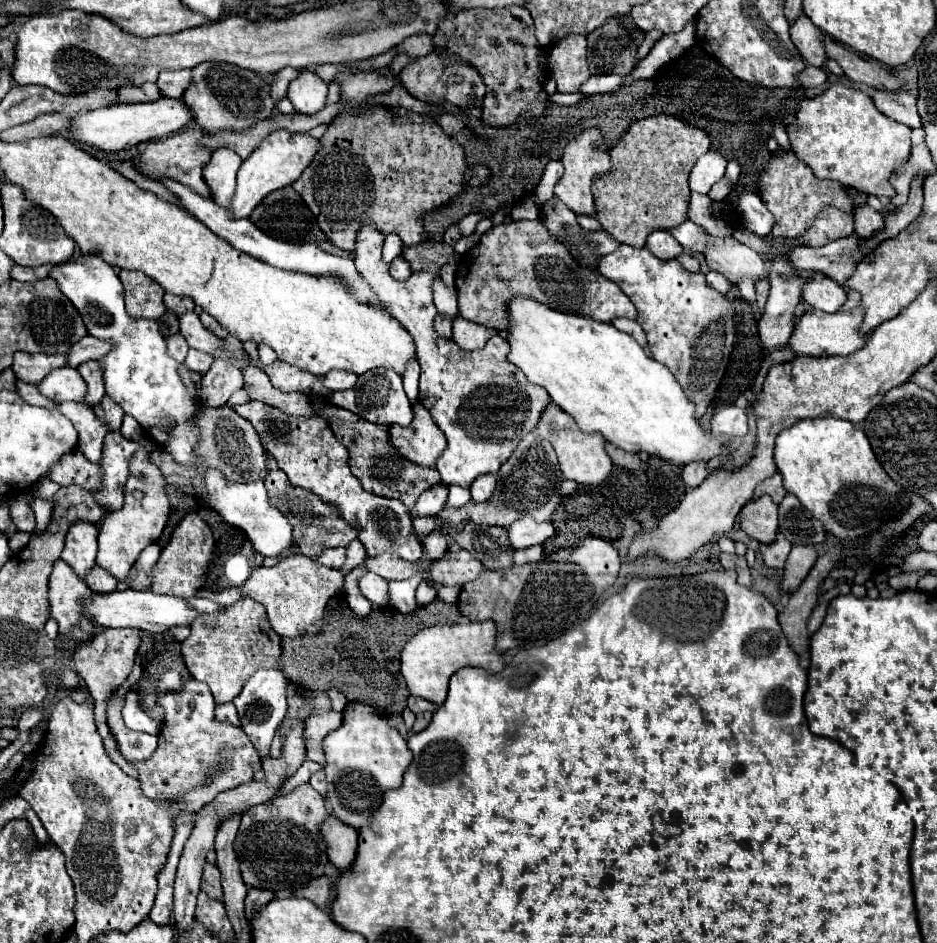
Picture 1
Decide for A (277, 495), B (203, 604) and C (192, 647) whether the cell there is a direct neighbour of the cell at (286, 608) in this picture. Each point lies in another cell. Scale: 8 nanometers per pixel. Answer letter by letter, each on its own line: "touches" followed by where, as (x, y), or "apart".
A: touches (306, 555)
B: touches (211, 599)
C: touches (263, 607)

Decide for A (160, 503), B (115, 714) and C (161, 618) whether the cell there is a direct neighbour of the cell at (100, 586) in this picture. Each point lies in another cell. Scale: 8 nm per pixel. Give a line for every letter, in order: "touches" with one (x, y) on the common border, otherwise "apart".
A: touches (107, 571)
B: apart
C: touches (103, 593)

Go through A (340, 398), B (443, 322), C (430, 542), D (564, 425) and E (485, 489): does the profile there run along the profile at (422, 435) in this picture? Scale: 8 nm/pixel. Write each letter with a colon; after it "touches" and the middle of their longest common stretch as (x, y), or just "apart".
A: touches (405, 425)
B: apart
C: apart
D: apart
E: apart

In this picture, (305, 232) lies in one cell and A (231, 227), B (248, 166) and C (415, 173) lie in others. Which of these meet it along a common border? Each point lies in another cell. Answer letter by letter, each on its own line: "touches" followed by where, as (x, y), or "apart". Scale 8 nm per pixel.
A: touches (297, 243)
B: touches (267, 195)
C: touches (317, 222)

